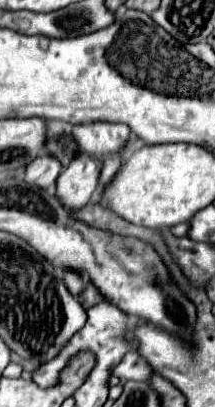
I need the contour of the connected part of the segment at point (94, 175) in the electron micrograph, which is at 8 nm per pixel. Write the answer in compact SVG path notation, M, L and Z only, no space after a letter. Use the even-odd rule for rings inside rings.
M81 152L57 178L55 196L67 208L69 214L81 210L97 190L99 162L89 154Z

